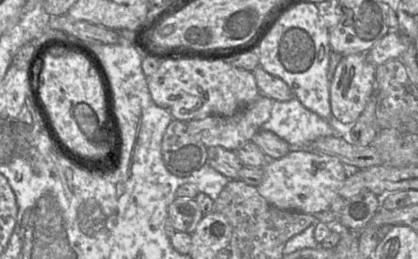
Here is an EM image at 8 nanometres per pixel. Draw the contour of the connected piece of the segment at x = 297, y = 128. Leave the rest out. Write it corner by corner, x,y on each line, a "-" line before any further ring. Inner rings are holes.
296,97
289,101
273,101
270,117
261,126
261,129
275,133
292,148
310,148
311,143
319,137
340,137
327,121
304,107

